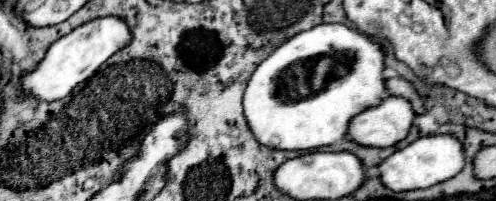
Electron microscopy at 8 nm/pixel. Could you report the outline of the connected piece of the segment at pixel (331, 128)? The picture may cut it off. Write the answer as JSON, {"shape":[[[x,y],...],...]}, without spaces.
{"shape":[[[342,23],[320,25],[300,35],[294,35],[280,45],[266,61],[262,61],[248,81],[244,93],[244,117],[254,139],[272,149],[282,151],[308,151],[332,145],[346,137],[348,121],[360,111],[378,105],[388,97],[384,87],[384,51],[368,35],[350,29]]]}

